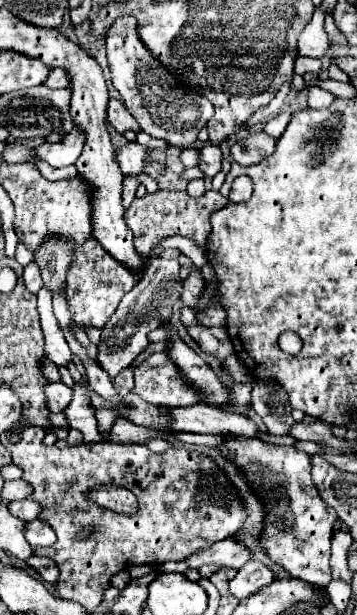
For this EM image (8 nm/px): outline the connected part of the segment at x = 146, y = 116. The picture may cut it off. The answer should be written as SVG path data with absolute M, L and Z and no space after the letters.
M119 18L107 34L107 58L111 68L111 82L119 90L127 110L139 122L141 130L153 138L163 138L171 146L191 148L197 142L197 134L215 114L213 104L201 94L189 92L185 86L177 84L167 68L159 66L139 36L135 34L135 18Z

